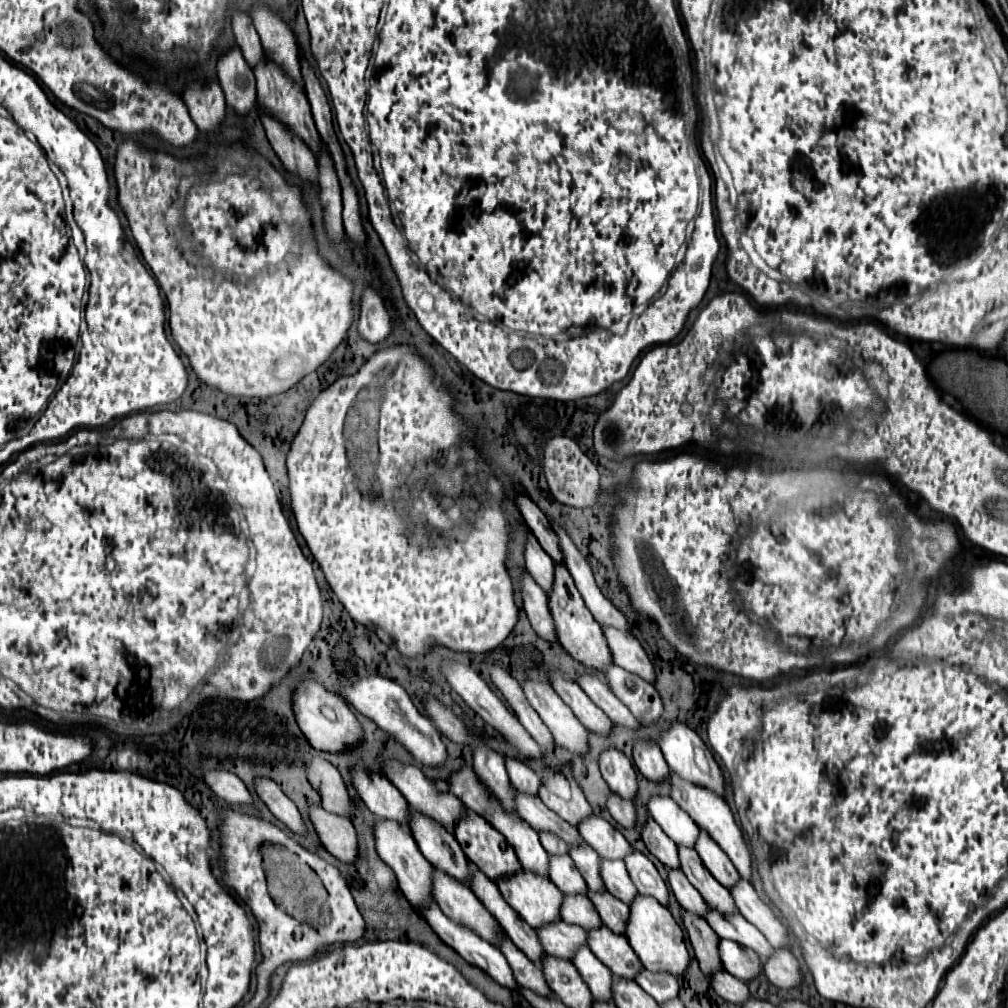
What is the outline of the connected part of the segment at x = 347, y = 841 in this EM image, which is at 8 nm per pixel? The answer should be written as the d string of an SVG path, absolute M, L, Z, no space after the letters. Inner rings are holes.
M312 807L310 817L326 851L342 863L354 863L358 857L358 839L352 821L322 807Z

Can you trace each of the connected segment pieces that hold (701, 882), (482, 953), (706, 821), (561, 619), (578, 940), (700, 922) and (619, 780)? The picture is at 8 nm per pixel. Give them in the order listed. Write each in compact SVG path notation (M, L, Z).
M678 847L680 861L682 861L682 871L688 877L688 881L700 891L700 895L706 899L710 907L716 911L722 911L724 915L734 915L738 909L734 909L734 899L730 899L730 891L722 887L706 867L702 867L702 859L698 859L698 853L688 847Z
M438 905L426 907L422 915L430 923L430 927L438 933L438 937L446 945L450 945L464 961L486 971L502 987L518 991L518 983L510 971L510 965L506 963L506 959L502 959L502 951L498 951L498 947L490 945L474 931L448 919L442 911L438 911Z
M670 773L670 779L668 781L672 785L672 799L680 805L680 809L684 809L694 819L694 823L700 829L706 829L708 831L710 839L730 857L730 861L738 869L740 877L752 883L752 853L750 853L750 849L748 849L748 845L744 841L744 835L742 835L740 827L734 821L734 815L732 815L730 807L726 805L726 801L720 799L714 791L708 791L704 787L698 787L698 785L692 785L692 783L680 779L676 773Z
M556 565L556 579L554 579L554 587L548 595L548 601L550 601L550 611L554 615L554 623L556 623L556 631L558 631L558 639L562 643L562 647L586 669L600 671L600 673L606 671L606 667L610 667L610 663L614 663L612 655L610 655L610 647L606 643L606 637L602 635L602 627L590 615L590 611L586 611L586 605L564 565Z
M558 921L558 923L546 925L544 929L538 929L538 937L540 937L546 953L550 953L558 959L572 961L578 947L586 945L588 933L578 925L568 925L564 921Z
M682 911L682 917L700 969L710 979L714 971L722 971L722 959L718 959L718 935L714 935L712 927L704 919L692 915L690 911Z
M608 749L600 757L600 771L604 781L610 785L610 791L626 801L636 801L638 797L638 783L636 771L628 757L616 749Z

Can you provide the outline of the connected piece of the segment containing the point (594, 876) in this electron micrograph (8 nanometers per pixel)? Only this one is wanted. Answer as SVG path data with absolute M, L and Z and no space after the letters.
M584 843L582 847L570 849L570 857L574 859L574 863L576 863L578 871L582 873L584 881L588 883L588 889L592 889L592 891L604 891L602 877L598 875L598 871L600 871L600 867L598 867L598 863L600 863L598 853L588 843Z

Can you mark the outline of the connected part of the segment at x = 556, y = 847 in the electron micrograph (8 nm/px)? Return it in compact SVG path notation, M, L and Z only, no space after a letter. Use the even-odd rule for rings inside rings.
M540 833L540 843L550 855L568 855L568 845L552 833Z

